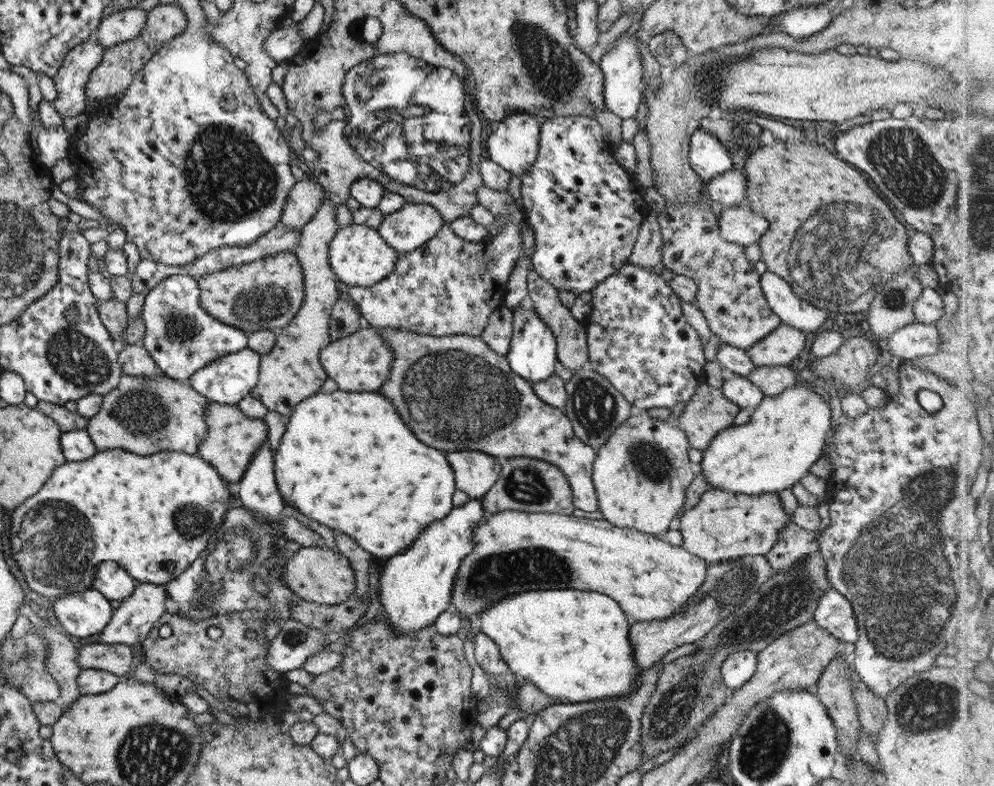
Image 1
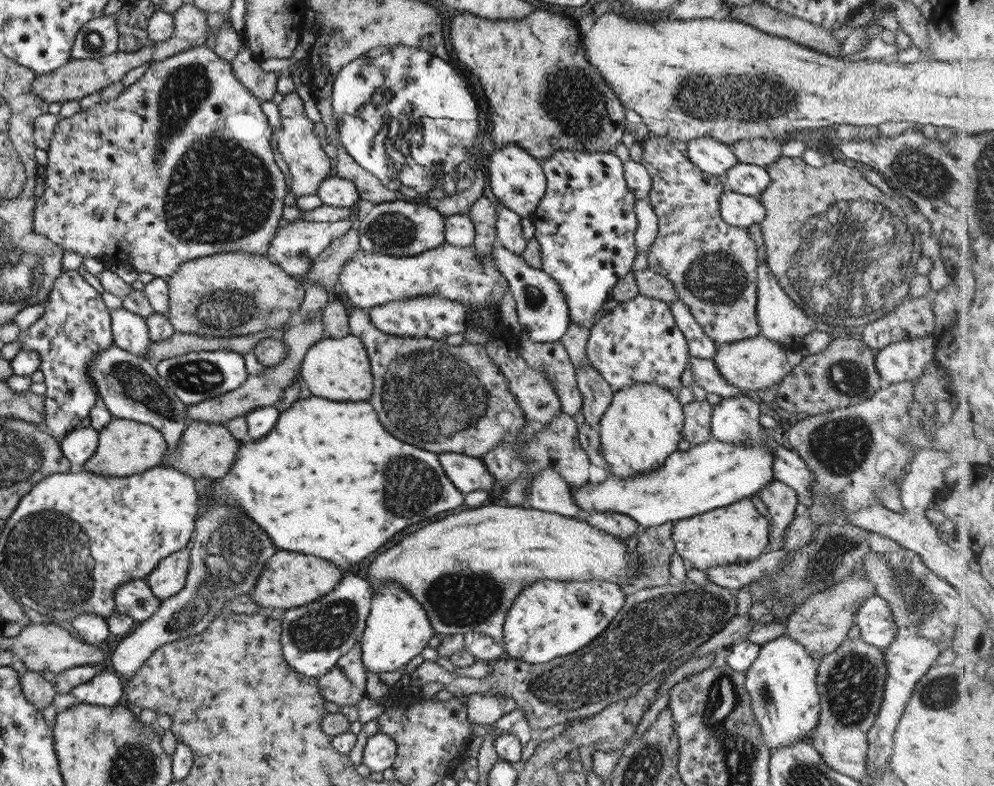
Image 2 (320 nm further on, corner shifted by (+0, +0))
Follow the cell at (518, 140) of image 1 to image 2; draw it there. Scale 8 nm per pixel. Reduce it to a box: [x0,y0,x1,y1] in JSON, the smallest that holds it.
[485,144,546,219]

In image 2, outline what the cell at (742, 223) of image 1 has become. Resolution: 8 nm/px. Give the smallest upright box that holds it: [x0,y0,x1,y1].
[719,188,765,228]

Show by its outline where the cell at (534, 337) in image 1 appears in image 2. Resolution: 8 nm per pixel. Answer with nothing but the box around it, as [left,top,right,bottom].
[490,242,570,342]

